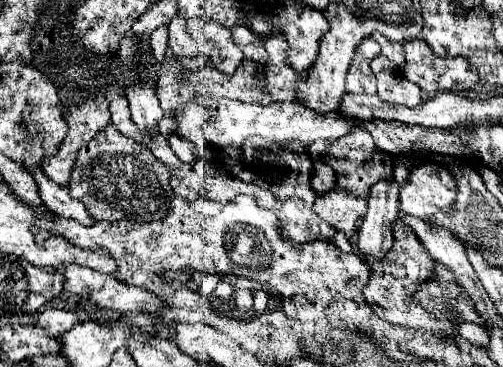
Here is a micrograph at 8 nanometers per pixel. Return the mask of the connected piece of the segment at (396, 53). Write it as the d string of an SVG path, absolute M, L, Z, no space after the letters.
M373 33L373 39L381 45L383 55L393 61L393 65L403 65L405 63L405 55L403 55L403 47L401 43L391 43L389 39L385 39L381 33Z

